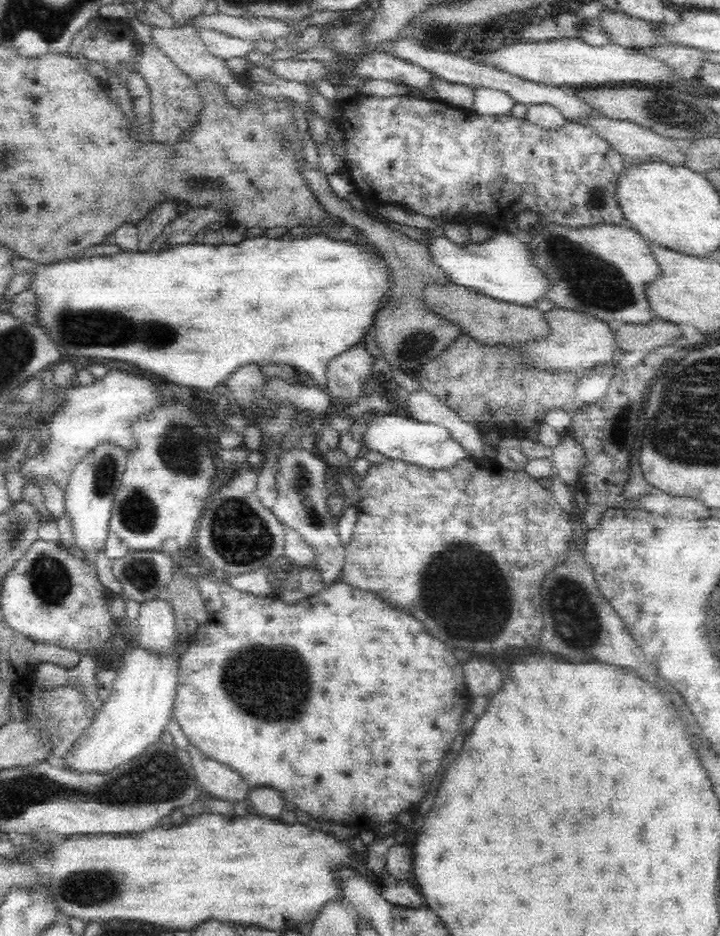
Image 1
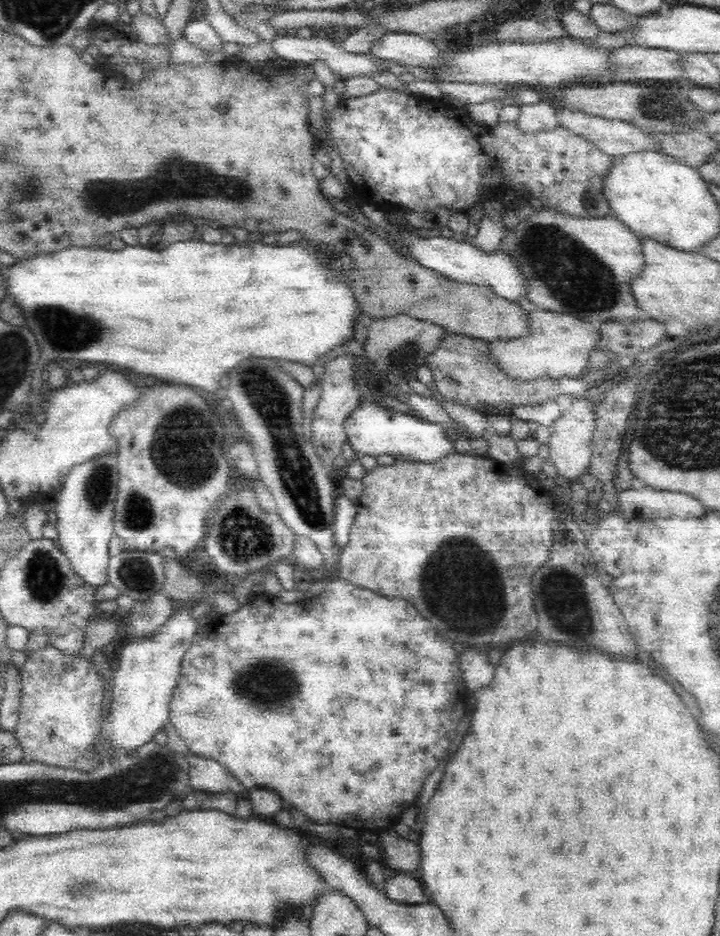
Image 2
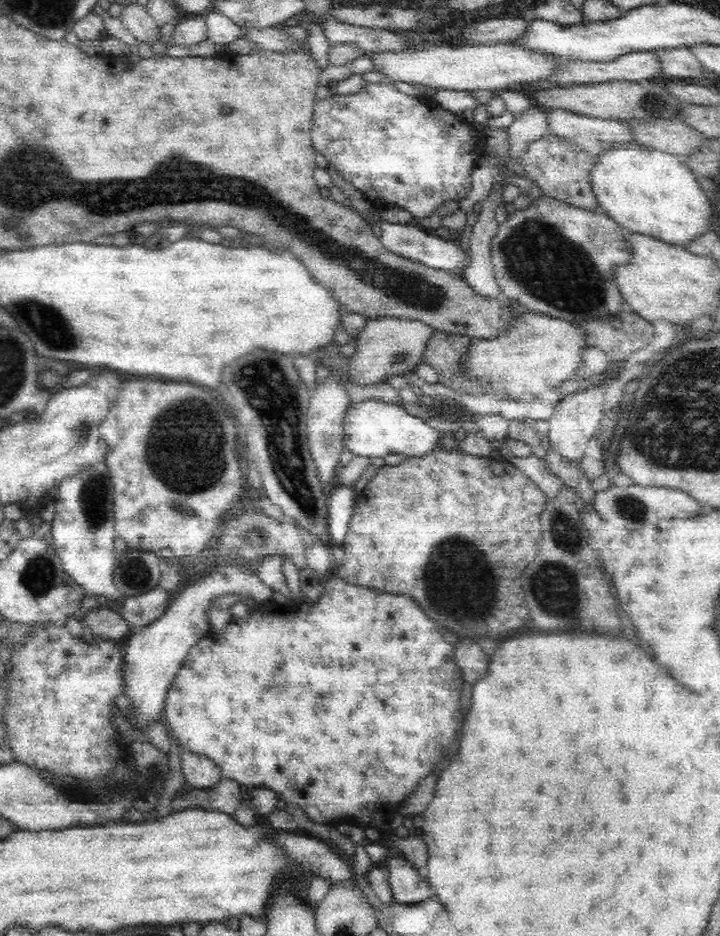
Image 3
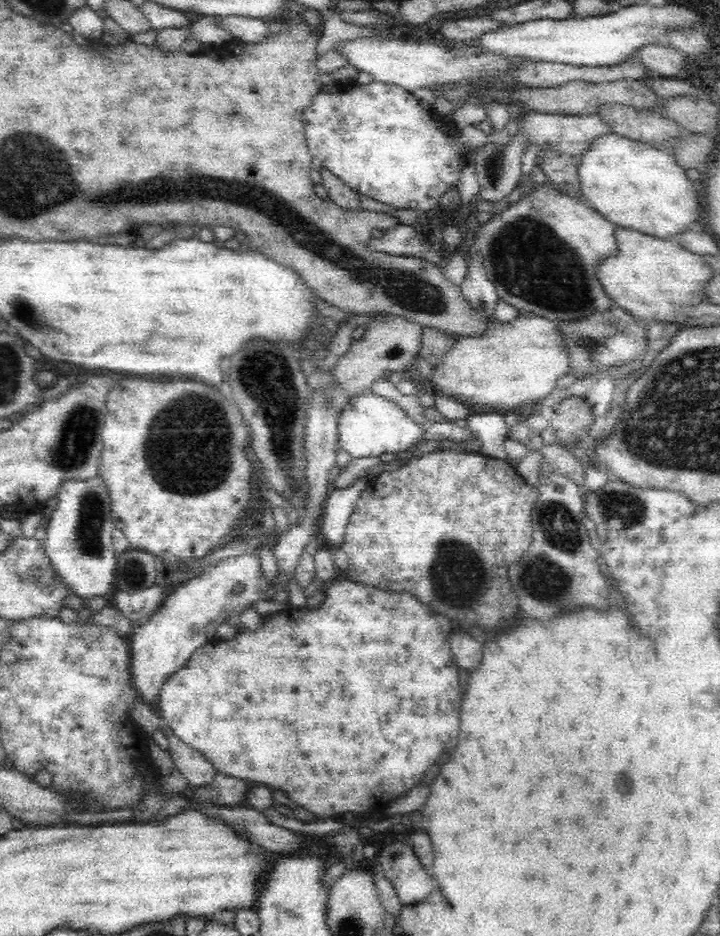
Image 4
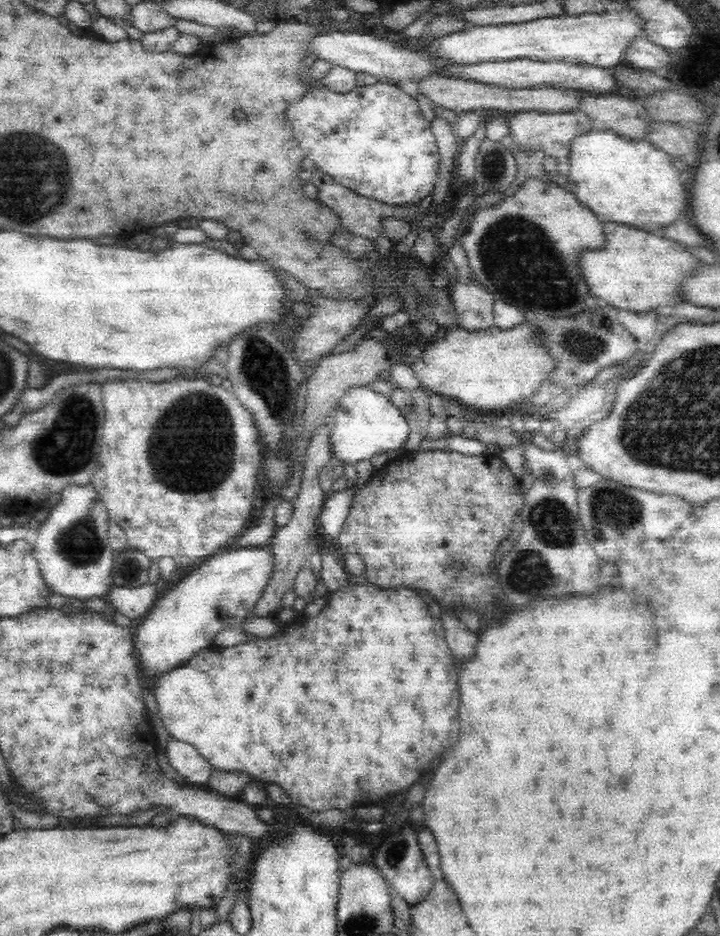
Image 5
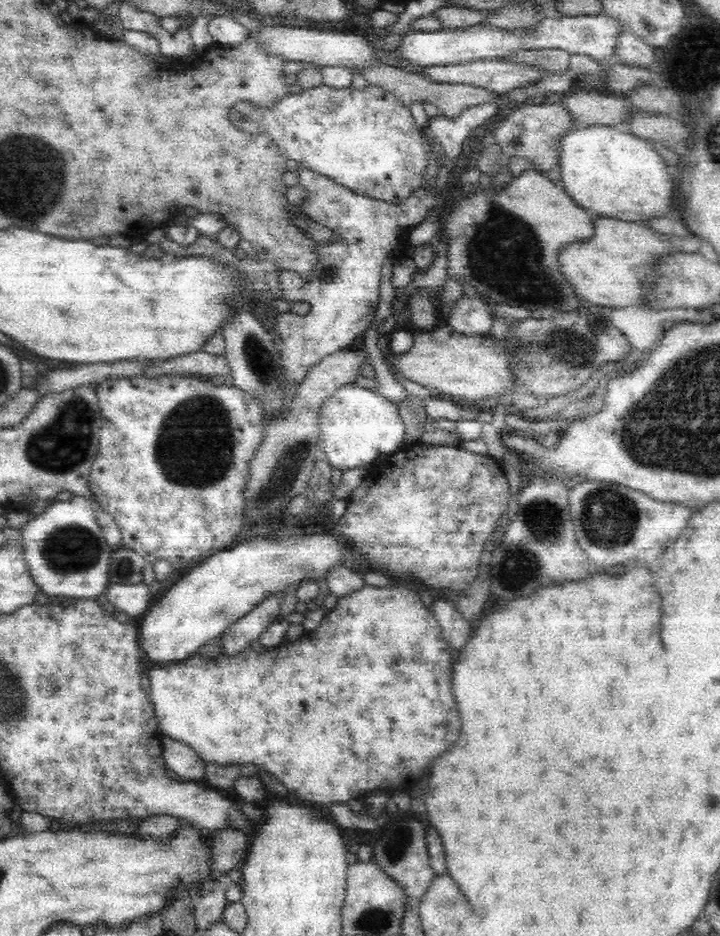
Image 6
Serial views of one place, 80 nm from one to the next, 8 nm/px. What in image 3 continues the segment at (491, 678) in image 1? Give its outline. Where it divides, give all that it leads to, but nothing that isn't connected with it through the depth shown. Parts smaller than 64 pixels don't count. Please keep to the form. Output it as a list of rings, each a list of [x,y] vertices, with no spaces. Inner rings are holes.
[[[462,640],[456,644],[455,653],[465,682],[473,686],[473,684],[488,678],[490,658],[482,651],[480,645],[472,641]]]

